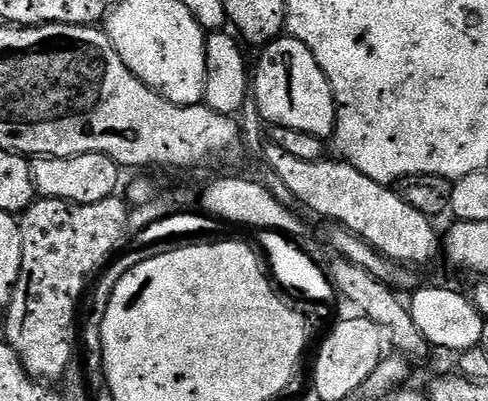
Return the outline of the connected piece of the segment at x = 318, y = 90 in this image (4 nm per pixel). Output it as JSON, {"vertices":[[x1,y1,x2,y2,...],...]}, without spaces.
{"vertices":[[289,36,275,38,259,54,262,55,258,58,258,67,252,70,252,91,263,123,296,128,296,132,329,139,334,132,334,97,320,64,316,64,316,56,300,40]]}

